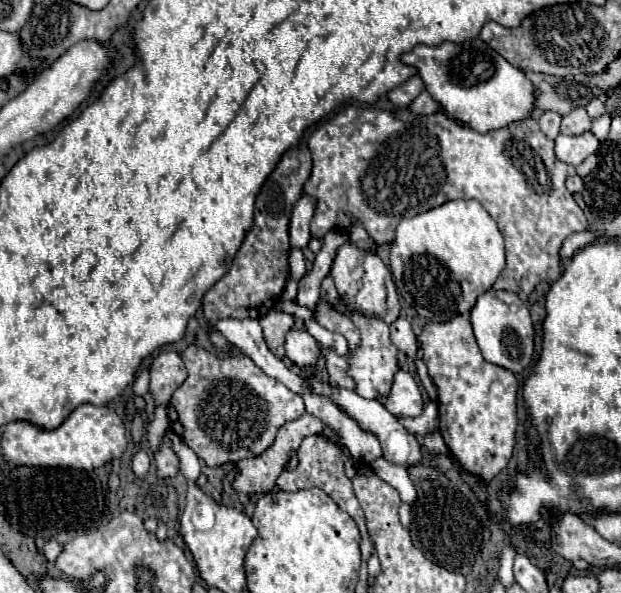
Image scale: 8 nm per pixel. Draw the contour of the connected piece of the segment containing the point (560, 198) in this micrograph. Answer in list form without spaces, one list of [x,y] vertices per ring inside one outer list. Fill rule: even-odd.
[[[347,105],[327,123],[317,125],[309,137],[309,149],[313,157],[313,171],[305,183],[305,193],[317,199],[317,213],[311,221],[313,239],[323,239],[323,235],[333,227],[347,229],[355,219],[367,229],[377,245],[391,243],[395,239],[395,223],[399,219],[415,217],[447,201],[475,199],[487,209],[505,239],[507,267],[493,283],[493,289],[513,291],[523,301],[541,281],[551,283],[559,279],[559,247],[563,239],[575,231],[587,229],[585,213],[565,187],[565,179],[567,175],[575,173],[575,167],[555,157],[553,141],[543,135],[535,117],[481,135],[457,123],[455,119],[449,119],[441,111],[417,117],[405,109],[387,113],[369,107]]]

